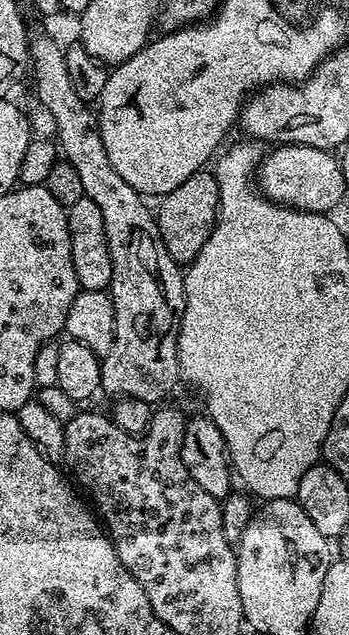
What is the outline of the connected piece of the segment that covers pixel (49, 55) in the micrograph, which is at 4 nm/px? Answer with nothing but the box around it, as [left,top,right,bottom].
[29,32,185,405]

